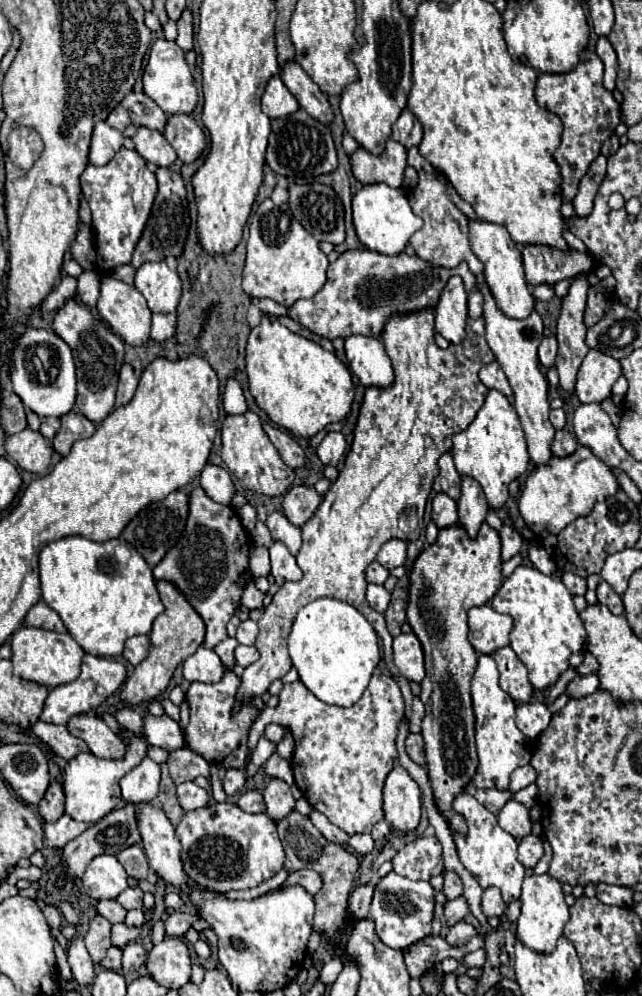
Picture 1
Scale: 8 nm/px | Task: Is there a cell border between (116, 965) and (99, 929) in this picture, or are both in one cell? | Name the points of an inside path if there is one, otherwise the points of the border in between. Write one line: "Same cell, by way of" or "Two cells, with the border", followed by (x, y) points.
Two cells, with the border (101, 968), (100, 963), (105, 958), (108, 949), (112, 946)

